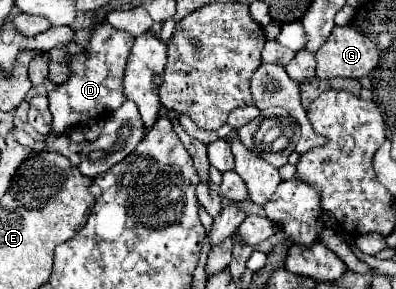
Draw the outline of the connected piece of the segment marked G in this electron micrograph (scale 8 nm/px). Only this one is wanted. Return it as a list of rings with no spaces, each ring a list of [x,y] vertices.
[[[351,25],[335,27],[315,53],[319,77],[367,77],[379,61],[375,43]]]

